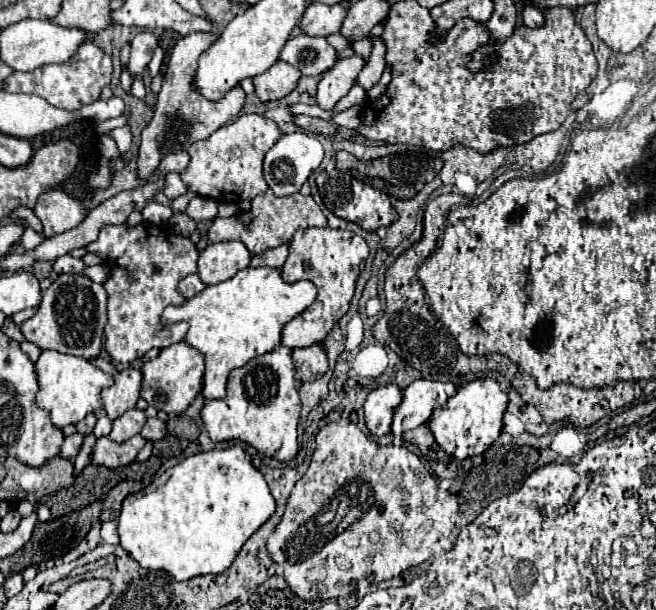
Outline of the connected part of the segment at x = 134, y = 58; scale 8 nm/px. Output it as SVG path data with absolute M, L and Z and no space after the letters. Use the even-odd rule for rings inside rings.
M139 31L131 39L131 59L129 59L129 73L143 73L147 63L151 61L153 49L157 47L157 37L151 31Z

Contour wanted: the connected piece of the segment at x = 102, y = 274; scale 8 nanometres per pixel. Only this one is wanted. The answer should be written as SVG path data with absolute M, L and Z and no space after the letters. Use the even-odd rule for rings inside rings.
M99 263L99 265L93 265L93 267L85 267L85 271L83 271L91 281L95 281L95 283L103 283L105 279L107 279L107 267L103 265L103 263Z

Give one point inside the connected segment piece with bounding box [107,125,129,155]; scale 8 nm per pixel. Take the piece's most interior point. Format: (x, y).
(121, 136)

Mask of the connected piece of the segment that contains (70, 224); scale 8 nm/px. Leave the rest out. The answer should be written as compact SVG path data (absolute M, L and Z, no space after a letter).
M55 189L39 197L35 215L43 221L43 235L53 237L77 227L85 219L87 209L83 209L81 201L77 201L69 193Z

